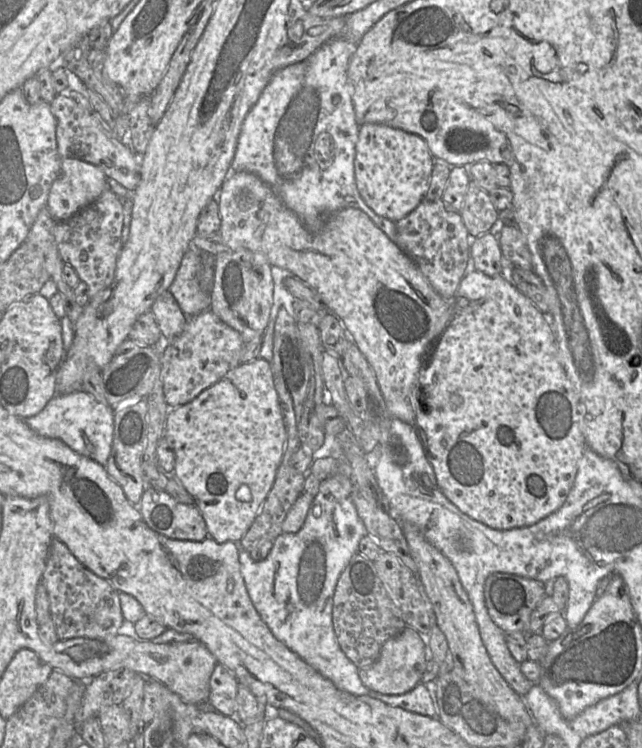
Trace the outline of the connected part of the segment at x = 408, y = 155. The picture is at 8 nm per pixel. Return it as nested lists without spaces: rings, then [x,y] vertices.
[[[365,123],[359,127],[355,147],[354,176],[364,202],[379,216],[397,222],[424,199],[435,159],[423,138],[385,124]]]

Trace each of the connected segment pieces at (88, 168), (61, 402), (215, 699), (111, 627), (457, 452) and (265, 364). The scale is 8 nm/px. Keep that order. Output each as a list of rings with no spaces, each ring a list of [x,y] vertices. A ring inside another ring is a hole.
[[[64,158],[46,207],[56,221],[66,221],[96,201],[107,187],[108,179],[98,166],[77,158]]]
[[[79,389],[69,394],[55,395],[38,414],[22,419],[37,434],[59,439],[75,452],[105,466],[112,447],[114,412],[109,405],[99,403]]]
[[[217,663],[210,676],[207,702],[222,715],[233,716],[236,711],[237,693],[237,678],[225,666]]]
[[[55,537],[50,545],[41,582],[48,594],[50,614],[58,640],[107,639],[116,635],[124,622],[119,593],[107,581],[80,563],[68,547]]]
[[[474,270],[461,279],[453,301],[452,313],[428,348],[428,357],[423,362],[423,369],[418,373],[421,403],[417,405],[414,426],[426,458],[435,473],[438,488],[460,511],[495,530],[531,526],[563,505],[575,480],[579,460],[586,447],[579,398],[560,362],[552,321],[519,292],[508,277],[489,276]]]
[[[262,358],[240,363],[191,402],[170,408],[164,436],[174,448],[174,476],[194,499],[206,523],[208,537],[218,543],[240,542],[274,484],[286,445],[286,428],[271,363]]]

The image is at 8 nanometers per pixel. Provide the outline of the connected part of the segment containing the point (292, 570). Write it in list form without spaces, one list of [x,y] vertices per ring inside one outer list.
[[[342,459],[339,460],[339,470],[337,473],[332,475],[329,478],[326,478],[321,481],[319,491],[317,495],[314,497],[311,506],[309,508],[308,514],[306,516],[305,522],[301,529],[296,533],[282,533],[279,535],[273,543],[273,547],[268,554],[268,556],[262,560],[262,561],[255,561],[250,553],[244,549],[241,549],[239,552],[239,561],[240,561],[240,571],[242,574],[242,577],[244,579],[244,583],[246,586],[246,589],[248,591],[248,594],[252,600],[252,603],[258,613],[260,614],[263,621],[268,625],[270,630],[272,631],[273,635],[283,642],[287,647],[289,647],[292,651],[294,651],[297,655],[299,655],[306,663],[308,663],[310,666],[312,666],[315,670],[317,670],[322,676],[329,679],[338,689],[343,690],[345,692],[348,692],[354,696],[368,696],[373,699],[377,699],[382,701],[383,703],[391,706],[391,707],[397,707],[401,708],[406,711],[410,711],[413,713],[417,713],[420,715],[428,716],[428,717],[435,717],[437,718],[437,708],[435,704],[433,703],[430,694],[428,690],[425,687],[425,684],[419,683],[415,688],[413,688],[411,691],[401,694],[401,695],[384,695],[380,694],[378,692],[372,691],[368,689],[363,683],[361,682],[359,678],[359,669],[347,658],[347,656],[343,653],[341,650],[339,643],[337,641],[337,637],[335,635],[334,627],[333,627],[333,616],[332,616],[332,609],[333,609],[333,598],[334,593],[336,589],[336,585],[338,582],[338,579],[345,569],[345,567],[348,565],[351,558],[359,552],[359,542],[362,537],[367,535],[366,527],[361,520],[361,518],[358,515],[357,509],[355,507],[355,504],[352,499],[352,488],[353,483],[352,479],[350,477],[350,466],[346,462],[346,460]]]

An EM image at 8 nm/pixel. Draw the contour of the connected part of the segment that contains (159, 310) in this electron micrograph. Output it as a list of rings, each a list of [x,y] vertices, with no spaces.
[[[164,291],[156,298],[150,311],[155,317],[164,342],[178,336],[188,319],[169,291]]]

